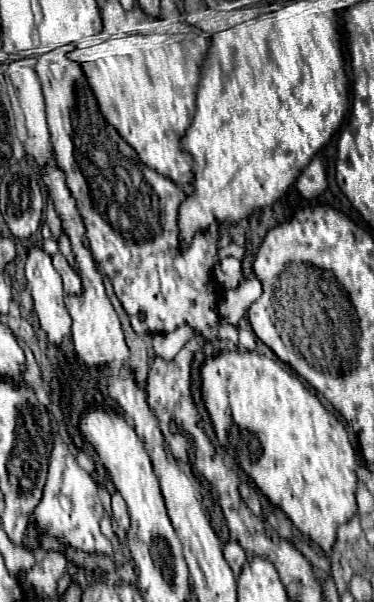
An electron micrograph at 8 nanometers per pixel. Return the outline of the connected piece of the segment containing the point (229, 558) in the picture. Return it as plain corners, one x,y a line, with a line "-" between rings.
228,542
224,546
224,558
236,576
242,572
242,566
248,562
248,556
242,550
242,546
238,546
238,542

